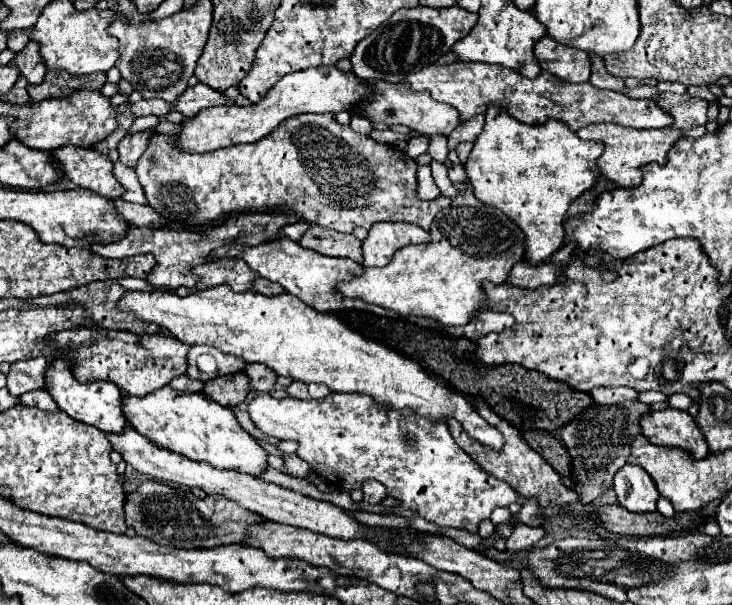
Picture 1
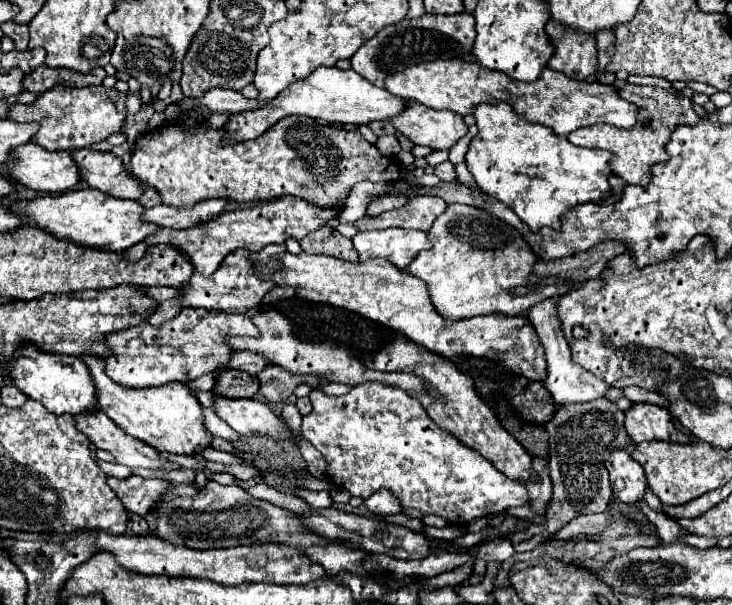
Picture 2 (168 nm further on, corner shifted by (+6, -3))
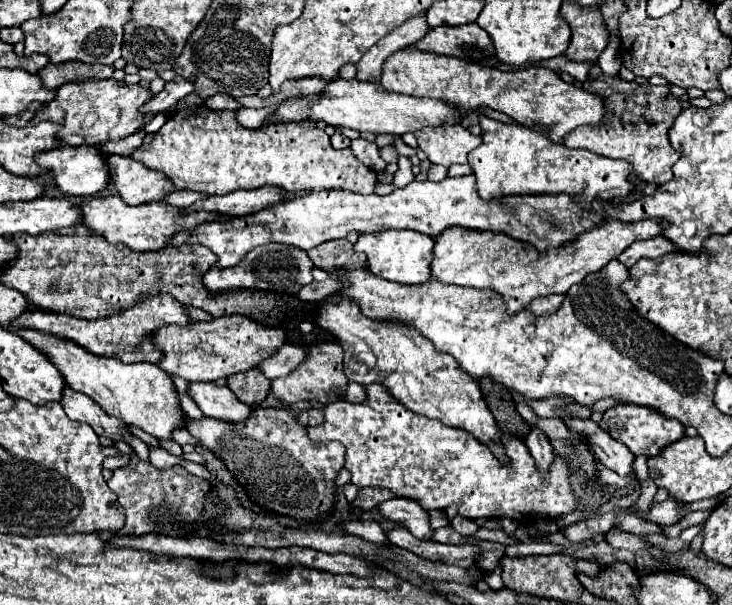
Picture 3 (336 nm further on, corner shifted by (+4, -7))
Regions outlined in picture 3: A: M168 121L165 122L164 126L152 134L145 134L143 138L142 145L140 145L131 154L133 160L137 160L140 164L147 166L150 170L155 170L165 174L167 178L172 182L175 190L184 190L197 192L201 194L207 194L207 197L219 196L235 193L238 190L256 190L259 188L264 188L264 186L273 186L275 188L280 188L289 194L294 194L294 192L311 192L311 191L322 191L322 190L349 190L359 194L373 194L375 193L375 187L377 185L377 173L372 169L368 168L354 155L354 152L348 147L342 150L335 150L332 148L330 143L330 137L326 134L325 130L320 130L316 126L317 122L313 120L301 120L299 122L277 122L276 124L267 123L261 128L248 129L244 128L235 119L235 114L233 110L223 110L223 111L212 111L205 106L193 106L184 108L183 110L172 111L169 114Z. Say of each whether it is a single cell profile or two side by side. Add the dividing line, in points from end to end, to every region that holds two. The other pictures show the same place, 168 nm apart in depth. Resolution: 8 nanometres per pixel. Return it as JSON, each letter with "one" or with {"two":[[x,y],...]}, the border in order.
{"A":"one"}

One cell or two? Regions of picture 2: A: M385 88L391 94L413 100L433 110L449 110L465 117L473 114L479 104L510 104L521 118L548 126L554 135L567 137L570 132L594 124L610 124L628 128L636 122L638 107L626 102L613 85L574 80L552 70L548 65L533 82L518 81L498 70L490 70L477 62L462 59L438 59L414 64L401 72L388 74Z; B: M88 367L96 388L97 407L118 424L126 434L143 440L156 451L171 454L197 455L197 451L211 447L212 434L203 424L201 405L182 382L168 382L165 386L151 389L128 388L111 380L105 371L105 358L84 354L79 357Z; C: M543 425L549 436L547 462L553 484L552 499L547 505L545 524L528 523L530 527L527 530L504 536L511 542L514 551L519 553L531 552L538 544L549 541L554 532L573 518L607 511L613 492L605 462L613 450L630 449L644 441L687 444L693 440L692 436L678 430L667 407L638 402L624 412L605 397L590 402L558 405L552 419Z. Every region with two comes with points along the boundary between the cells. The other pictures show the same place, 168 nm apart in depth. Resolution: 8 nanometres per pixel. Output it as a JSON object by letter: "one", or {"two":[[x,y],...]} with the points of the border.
{"A":"one","B":"one","C":{"two":[[624,412],[623,427],[632,445]]}}

